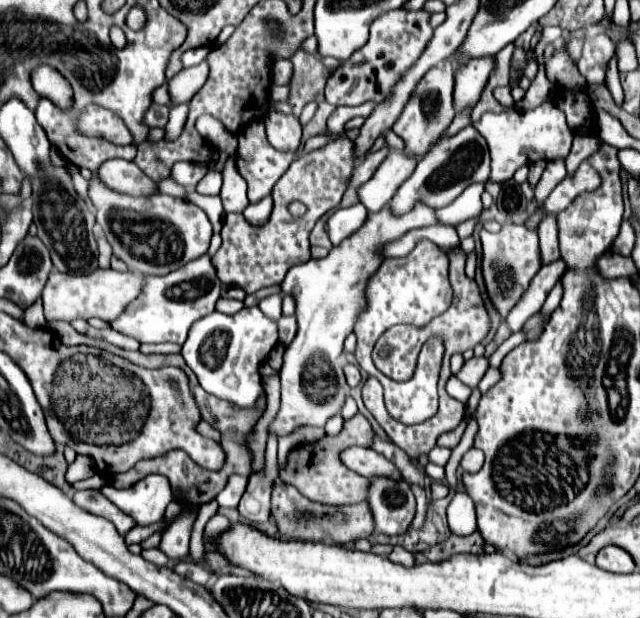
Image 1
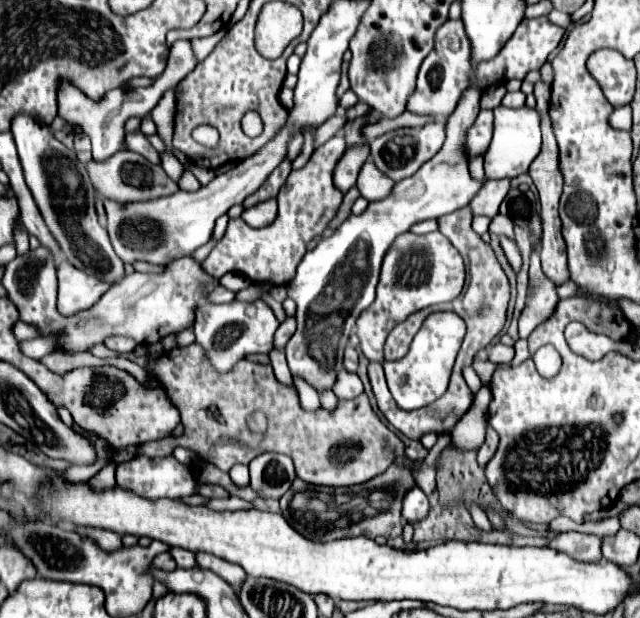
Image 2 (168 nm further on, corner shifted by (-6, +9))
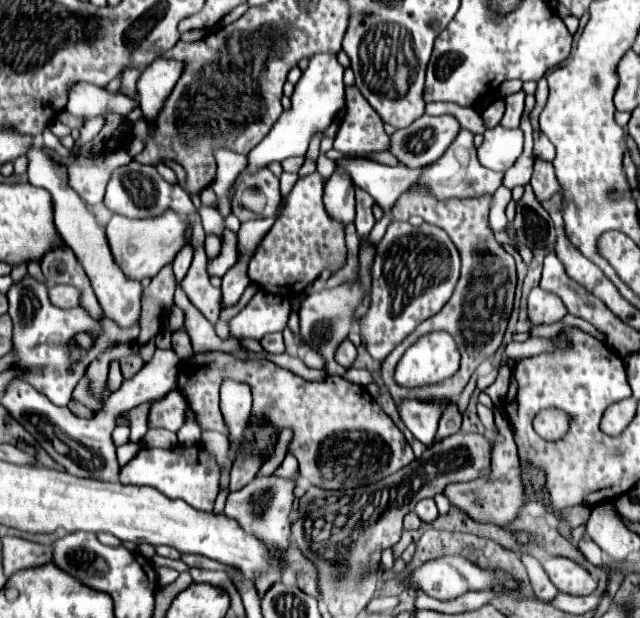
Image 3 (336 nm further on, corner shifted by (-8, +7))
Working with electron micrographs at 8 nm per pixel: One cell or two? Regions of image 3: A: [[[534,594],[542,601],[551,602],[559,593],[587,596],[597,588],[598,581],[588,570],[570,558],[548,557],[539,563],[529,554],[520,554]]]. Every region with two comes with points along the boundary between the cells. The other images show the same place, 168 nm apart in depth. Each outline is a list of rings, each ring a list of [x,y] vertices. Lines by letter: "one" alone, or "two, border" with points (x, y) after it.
A: two, border (541, 563), (548, 579), (559, 592)

